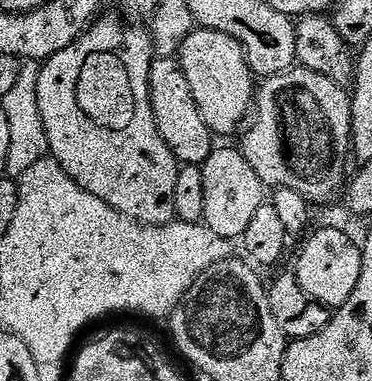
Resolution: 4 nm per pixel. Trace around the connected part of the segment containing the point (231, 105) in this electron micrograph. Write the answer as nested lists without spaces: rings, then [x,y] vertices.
[[[198,27],[183,42],[176,58],[184,69],[184,77],[188,77],[192,97],[196,97],[196,109],[200,109],[200,117],[204,117],[204,125],[208,125],[210,132],[221,137],[232,134],[238,126],[241,128],[254,103],[256,76],[250,70],[240,41],[228,37],[228,33]]]

